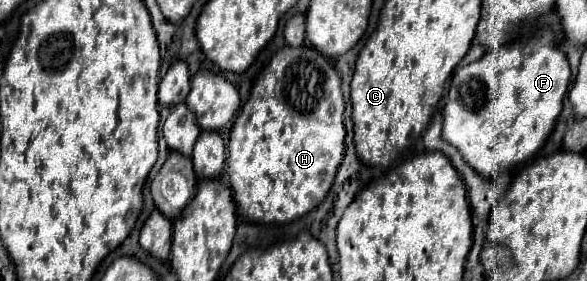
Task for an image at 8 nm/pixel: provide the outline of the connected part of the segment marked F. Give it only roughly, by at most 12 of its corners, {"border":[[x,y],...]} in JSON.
{"border":[[545,27],[449,81],[441,137],[477,173],[529,159],[571,69]]}

